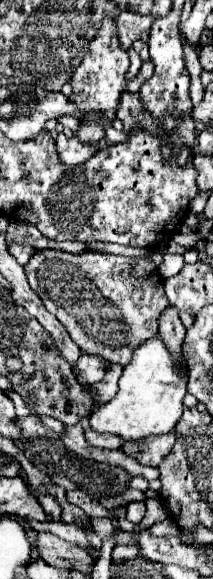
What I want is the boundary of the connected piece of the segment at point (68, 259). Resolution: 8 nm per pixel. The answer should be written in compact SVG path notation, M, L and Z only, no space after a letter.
M40 250L24 266L30 288L40 296L46 310L54 314L62 326L68 330L70 338L80 346L84 354L102 356L108 362L128 366L132 352L158 334L158 318L170 306L164 296L162 278L156 266L148 258L126 258L114 254L68 254L62 250Z

